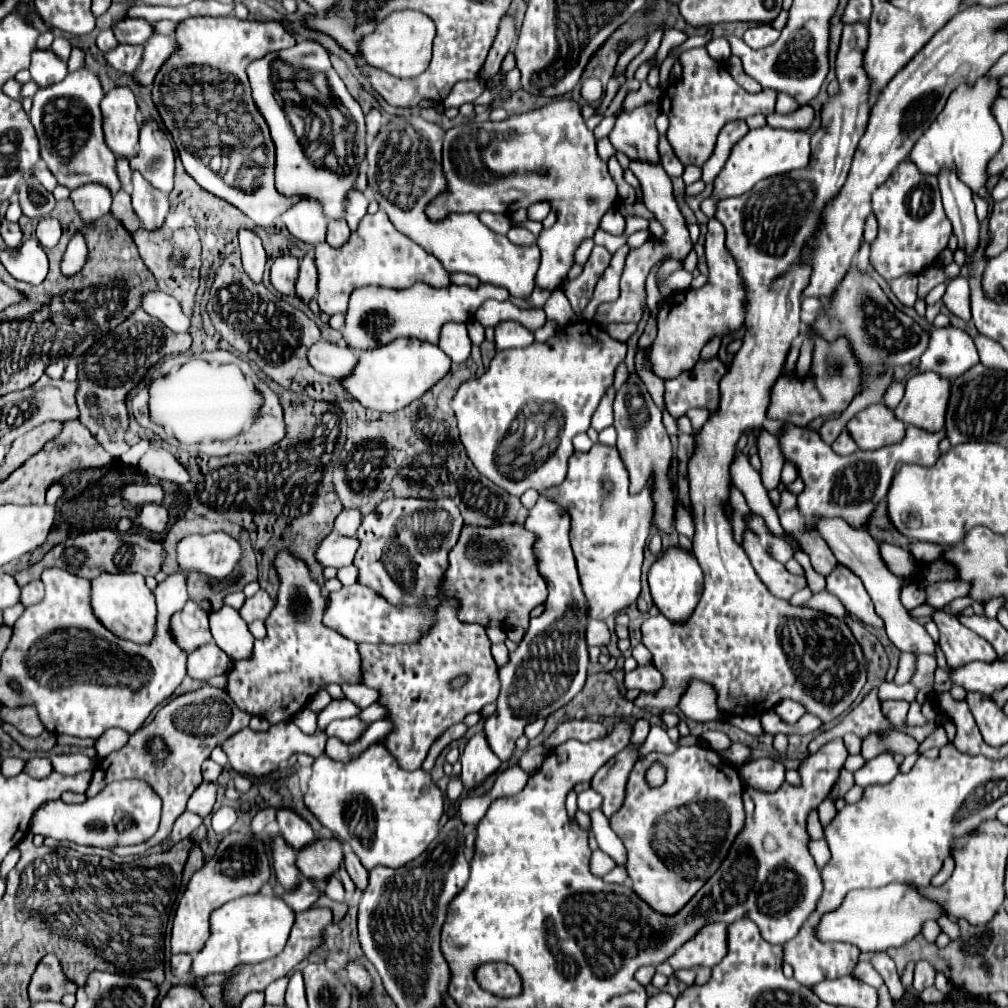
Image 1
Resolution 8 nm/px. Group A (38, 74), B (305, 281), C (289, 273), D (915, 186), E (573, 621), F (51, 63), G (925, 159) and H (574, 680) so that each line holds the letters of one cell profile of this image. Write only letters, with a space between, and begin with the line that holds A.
A F
B
C
D
E H
G

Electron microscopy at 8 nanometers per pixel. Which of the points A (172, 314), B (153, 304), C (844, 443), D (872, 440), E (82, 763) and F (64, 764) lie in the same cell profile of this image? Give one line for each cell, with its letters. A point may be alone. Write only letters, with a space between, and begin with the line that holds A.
A B
C
D
E F

